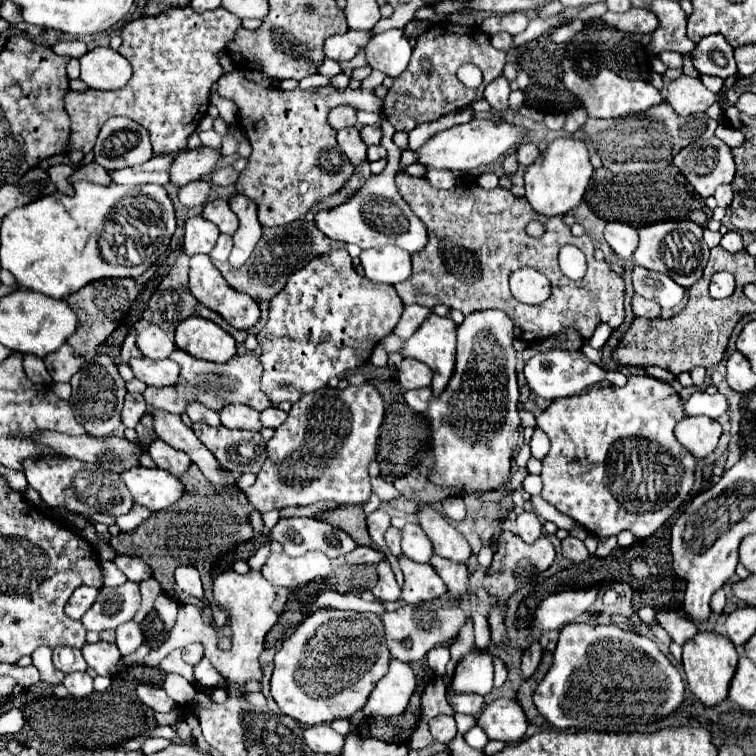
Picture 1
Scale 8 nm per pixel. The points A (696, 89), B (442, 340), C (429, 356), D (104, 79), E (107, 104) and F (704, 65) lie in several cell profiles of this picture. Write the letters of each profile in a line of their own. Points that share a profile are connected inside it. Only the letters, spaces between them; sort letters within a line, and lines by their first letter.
A
B C
D
E
F

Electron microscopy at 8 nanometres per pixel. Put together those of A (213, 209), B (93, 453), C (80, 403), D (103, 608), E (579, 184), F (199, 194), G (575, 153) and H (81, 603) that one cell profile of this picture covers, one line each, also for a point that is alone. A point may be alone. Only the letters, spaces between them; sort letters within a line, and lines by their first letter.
A
B
C
D
E G
F
H

